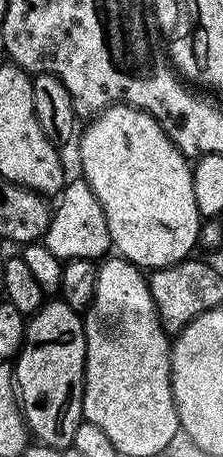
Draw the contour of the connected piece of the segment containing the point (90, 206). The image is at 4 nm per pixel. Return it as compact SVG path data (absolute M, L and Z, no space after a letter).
M84 179L67 180L62 186L62 192L57 198L58 206L53 206L50 222L46 228L44 244L52 255L59 257L63 263L76 259L88 259L97 262L105 258L111 252L110 232L108 231L108 219L96 199L96 195L90 189L90 185Z

